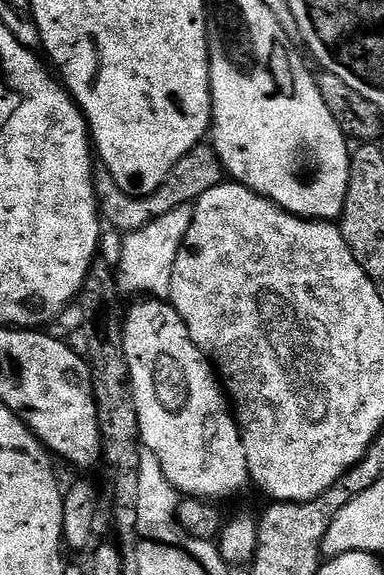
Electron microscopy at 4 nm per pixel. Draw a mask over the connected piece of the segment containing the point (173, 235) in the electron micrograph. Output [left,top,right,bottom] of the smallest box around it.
[115,205,193,299]

